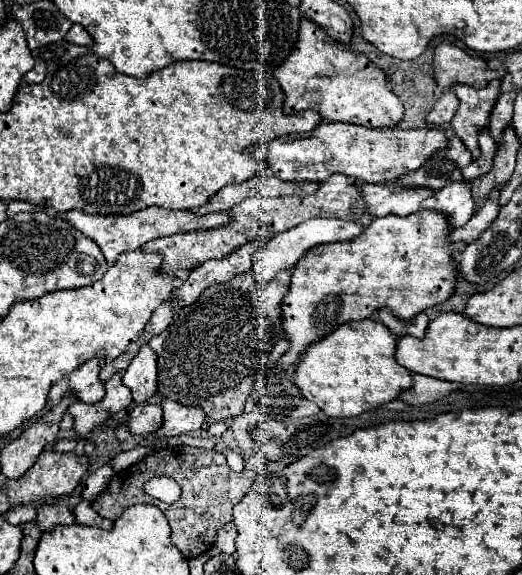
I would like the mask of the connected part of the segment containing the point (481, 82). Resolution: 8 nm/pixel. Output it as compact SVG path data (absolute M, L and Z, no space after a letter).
M441 42L433 52L433 74L441 88L449 88L451 84L483 88L493 78L501 78L505 70L491 70L487 68L483 58L473 58L459 46L451 42Z

